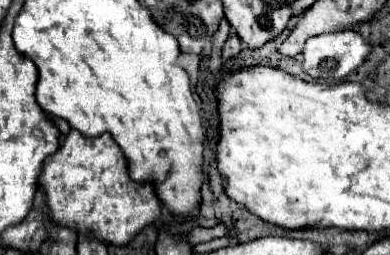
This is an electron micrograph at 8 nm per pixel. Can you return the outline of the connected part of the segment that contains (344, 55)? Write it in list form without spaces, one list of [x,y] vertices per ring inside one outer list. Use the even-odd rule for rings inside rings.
[[[338,31],[338,33],[324,33],[310,37],[302,51],[302,71],[314,79],[324,83],[338,83],[350,71],[354,71],[370,53],[370,45],[364,43],[360,33],[356,31]]]

